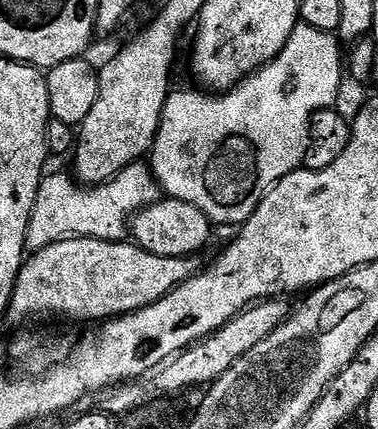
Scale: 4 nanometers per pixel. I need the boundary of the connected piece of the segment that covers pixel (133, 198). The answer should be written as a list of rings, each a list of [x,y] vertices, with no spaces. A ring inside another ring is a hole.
[[[301,22],[293,30],[289,42],[285,42],[285,50],[281,50],[275,60],[269,61],[253,75],[245,77],[230,92],[211,95],[203,90],[172,91],[161,110],[159,133],[155,135],[155,145],[149,153],[152,173],[146,168],[146,163],[130,164],[125,166],[125,170],[118,172],[115,179],[94,186],[84,186],[70,175],[44,175],[37,190],[37,202],[33,202],[33,214],[29,218],[26,251],[39,252],[45,246],[62,240],[72,240],[74,236],[123,240],[128,235],[129,225],[134,221],[135,215],[149,205],[156,204],[161,198],[159,184],[167,191],[164,193],[170,199],[197,206],[201,214],[211,219],[212,225],[243,225],[255,213],[268,190],[306,161],[309,126],[313,114],[338,105],[343,76],[345,80],[345,52],[339,47],[341,41],[338,35],[322,32]]]

